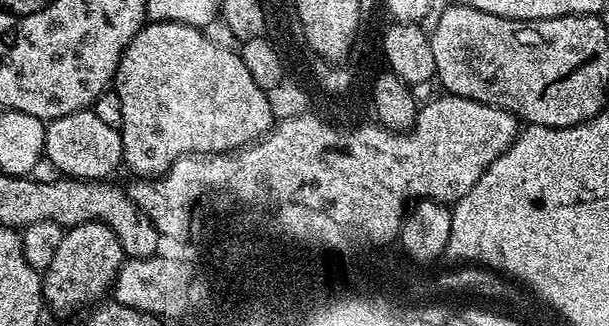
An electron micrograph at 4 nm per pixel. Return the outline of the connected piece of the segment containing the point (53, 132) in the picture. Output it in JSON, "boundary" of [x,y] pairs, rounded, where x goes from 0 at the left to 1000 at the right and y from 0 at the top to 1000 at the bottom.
{"boundary":[[[154,337],[108,350],[94,368],[77,371],[72,399],[72,479],[76,491],[80,491],[99,525],[94,531],[100,543],[117,546],[120,552],[176,555],[182,543],[177,537],[190,512],[199,512],[204,488],[204,451],[200,448],[197,396],[187,387],[174,387],[174,374],[167,374],[167,362],[161,362],[161,350]]]}

